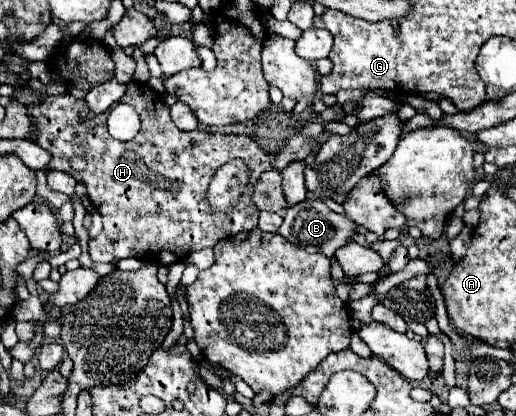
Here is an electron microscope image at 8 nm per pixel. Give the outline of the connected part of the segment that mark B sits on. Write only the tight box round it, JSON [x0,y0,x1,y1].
[277,199,355,257]

